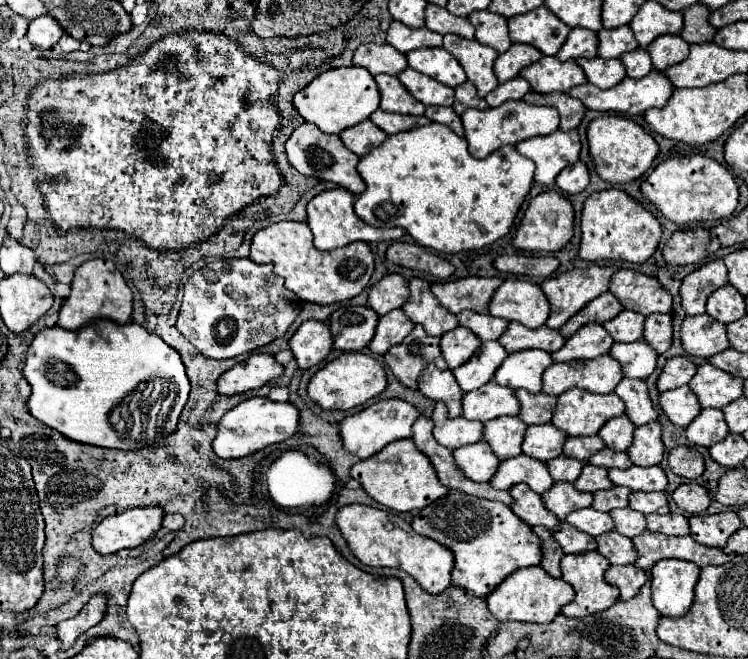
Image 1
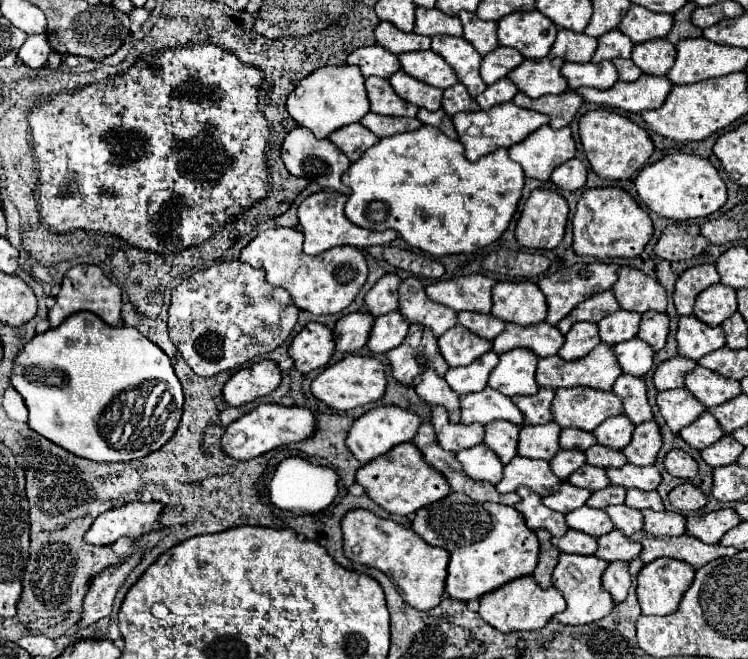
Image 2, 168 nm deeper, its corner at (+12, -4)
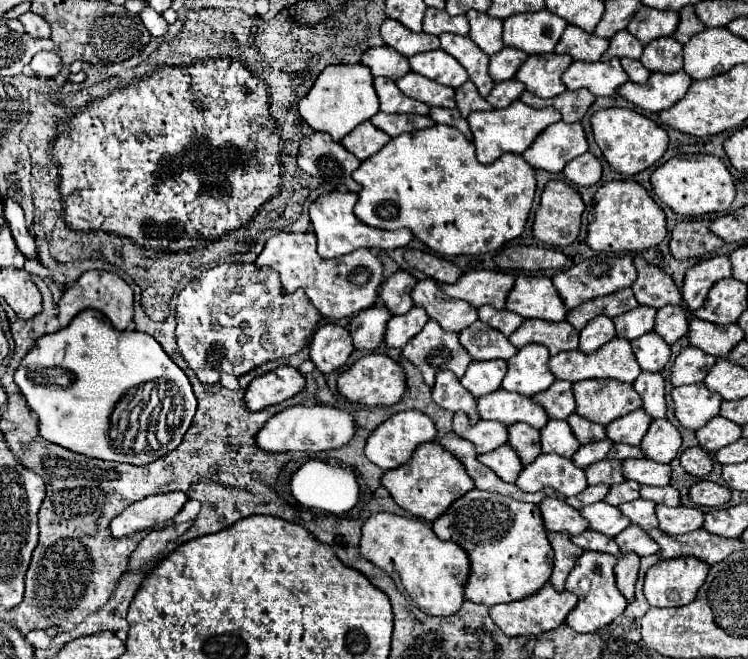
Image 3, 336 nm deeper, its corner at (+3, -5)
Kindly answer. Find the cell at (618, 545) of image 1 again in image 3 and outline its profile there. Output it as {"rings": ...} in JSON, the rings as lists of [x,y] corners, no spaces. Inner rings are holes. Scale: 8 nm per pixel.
{"rings":[[[629,525],[625,531],[621,531],[615,537],[615,543],[619,545],[621,553],[637,553],[639,557],[659,553],[659,547],[649,537],[649,533],[641,527],[635,527],[635,525]]]}

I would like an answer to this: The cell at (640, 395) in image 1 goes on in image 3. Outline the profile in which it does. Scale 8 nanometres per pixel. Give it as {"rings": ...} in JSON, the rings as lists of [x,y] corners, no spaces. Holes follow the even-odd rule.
{"rings":[[[641,371],[633,385],[635,385],[635,391],[643,399],[643,409],[653,419],[663,419],[665,409],[667,409],[665,407],[665,379],[663,379],[663,375]]]}

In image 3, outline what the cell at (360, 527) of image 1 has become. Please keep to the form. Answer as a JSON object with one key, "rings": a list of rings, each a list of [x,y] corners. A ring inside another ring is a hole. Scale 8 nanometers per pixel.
{"rings":[[[395,513],[371,515],[363,525],[361,555],[383,569],[395,581],[397,589],[427,615],[455,615],[465,601],[469,555],[461,545],[437,539],[431,525],[423,519],[399,517]]]}

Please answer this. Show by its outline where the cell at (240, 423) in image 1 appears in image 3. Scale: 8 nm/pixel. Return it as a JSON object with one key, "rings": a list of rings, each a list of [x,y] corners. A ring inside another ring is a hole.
{"rings":[[[315,403],[311,407],[305,405],[295,405],[295,407],[287,407],[285,411],[273,415],[265,427],[257,433],[257,445],[263,451],[331,451],[331,449],[339,449],[345,443],[349,443],[353,439],[355,433],[355,421],[353,415],[331,407],[331,405],[321,405]]]}

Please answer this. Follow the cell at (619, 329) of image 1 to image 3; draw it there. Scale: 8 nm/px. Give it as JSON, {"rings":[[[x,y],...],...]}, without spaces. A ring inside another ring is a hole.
{"rings":[[[635,307],[631,309],[629,313],[623,313],[619,315],[615,321],[615,329],[617,329],[617,335],[623,337],[623,339],[637,339],[649,331],[653,331],[653,325],[655,325],[655,309],[653,307]]]}

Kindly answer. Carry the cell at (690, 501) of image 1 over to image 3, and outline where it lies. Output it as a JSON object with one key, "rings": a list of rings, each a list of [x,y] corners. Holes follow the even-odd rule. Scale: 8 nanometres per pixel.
{"rings":[[[699,481],[689,489],[689,497],[695,505],[721,507],[731,499],[731,491],[723,485],[711,483],[711,481]]]}

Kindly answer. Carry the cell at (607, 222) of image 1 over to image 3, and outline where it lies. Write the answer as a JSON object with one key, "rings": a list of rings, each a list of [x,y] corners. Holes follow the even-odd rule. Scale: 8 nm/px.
{"rings":[[[609,181],[603,183],[595,193],[595,215],[589,223],[587,245],[593,251],[627,251],[639,253],[651,247],[657,247],[665,235],[665,213],[663,209],[651,199],[651,195],[635,181]]]}

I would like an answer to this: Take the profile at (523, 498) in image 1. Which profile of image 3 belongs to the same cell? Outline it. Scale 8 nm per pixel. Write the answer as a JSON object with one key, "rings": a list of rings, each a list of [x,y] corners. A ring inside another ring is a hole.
{"rings":[[[545,489],[545,493],[547,497],[541,501],[539,507],[547,531],[567,531],[569,535],[577,535],[589,527],[581,513],[565,503],[561,493],[557,493],[555,489]]]}

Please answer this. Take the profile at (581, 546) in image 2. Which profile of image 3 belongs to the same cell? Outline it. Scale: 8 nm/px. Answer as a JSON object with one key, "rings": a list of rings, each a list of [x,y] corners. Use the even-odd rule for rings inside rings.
{"rings":[[[591,529],[583,531],[581,535],[571,537],[571,541],[585,551],[601,551],[601,553],[609,553],[609,555],[619,555],[619,547],[611,537],[591,531]]]}

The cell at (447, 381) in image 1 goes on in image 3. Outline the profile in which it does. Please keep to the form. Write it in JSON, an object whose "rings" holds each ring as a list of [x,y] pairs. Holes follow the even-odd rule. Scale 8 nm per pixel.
{"rings":[[[449,371],[437,373],[437,381],[433,387],[433,401],[439,407],[453,411],[453,413],[465,411],[473,423],[477,423],[481,419],[477,413],[477,399]]]}

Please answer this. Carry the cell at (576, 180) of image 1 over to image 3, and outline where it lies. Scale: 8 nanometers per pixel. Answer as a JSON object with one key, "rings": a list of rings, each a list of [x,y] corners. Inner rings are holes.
{"rings":[[[587,151],[575,159],[571,159],[565,169],[563,169],[563,175],[577,187],[583,187],[583,185],[595,185],[599,179],[601,179],[601,163],[599,159]]]}

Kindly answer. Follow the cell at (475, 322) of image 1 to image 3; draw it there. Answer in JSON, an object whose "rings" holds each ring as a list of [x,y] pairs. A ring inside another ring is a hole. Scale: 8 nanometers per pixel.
{"rings":[[[489,305],[479,307],[479,319],[481,319],[483,323],[491,325],[493,329],[501,331],[501,333],[507,335],[507,337],[509,337],[513,331],[517,331],[519,325],[523,323],[523,319],[521,319],[519,315],[515,315],[513,311],[507,311],[507,309],[499,311],[499,309],[493,309],[493,307],[489,307]]]}

